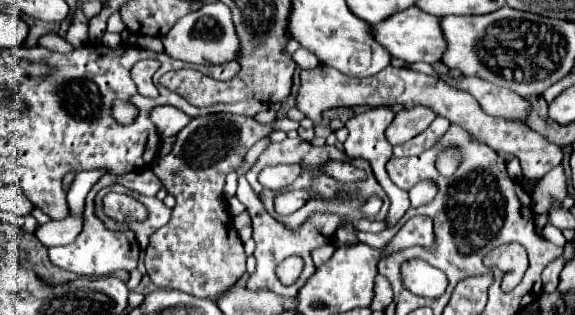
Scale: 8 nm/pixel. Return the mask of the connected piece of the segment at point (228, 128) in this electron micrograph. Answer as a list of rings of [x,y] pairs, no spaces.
[[[210,114],[210,116],[194,118],[182,132],[178,132],[172,152],[152,162],[154,174],[164,182],[168,194],[174,194],[178,200],[172,210],[170,222],[150,236],[150,244],[144,256],[148,276],[158,288],[174,288],[198,298],[216,298],[218,292],[230,288],[240,280],[240,276],[246,272],[246,254],[242,240],[236,234],[236,228],[232,226],[232,218],[224,210],[224,202],[222,202],[224,178],[230,170],[240,166],[244,154],[260,138],[268,136],[272,130],[290,132],[290,130],[298,130],[299,127],[298,122],[288,118],[272,120],[270,124],[260,124],[250,116]]]

